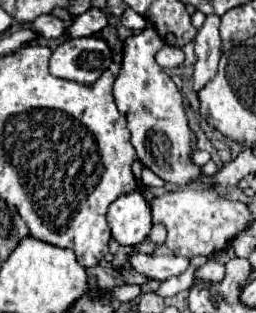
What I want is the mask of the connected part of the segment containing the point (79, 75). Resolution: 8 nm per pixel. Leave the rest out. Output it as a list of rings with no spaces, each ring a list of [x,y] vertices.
[[[72,38],[52,52],[50,72],[58,78],[90,86],[104,70],[110,68],[110,64],[112,52],[102,38]]]

